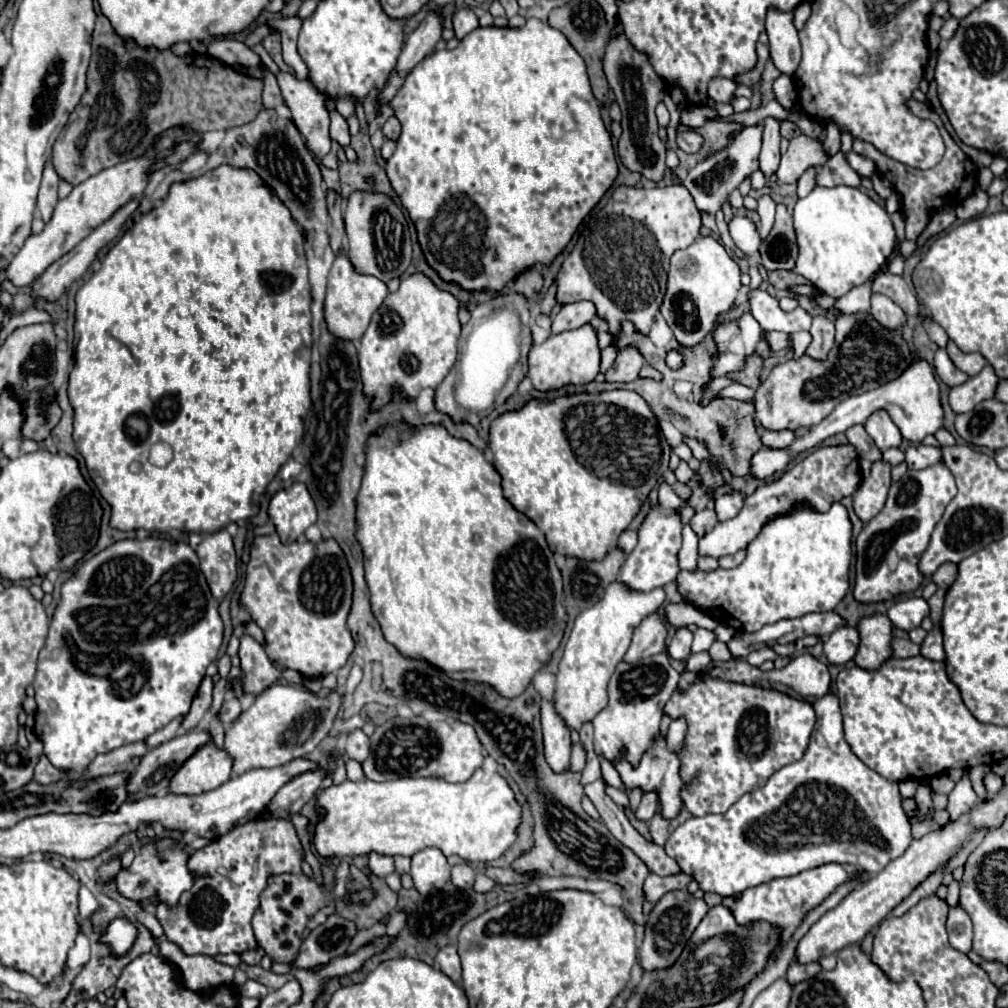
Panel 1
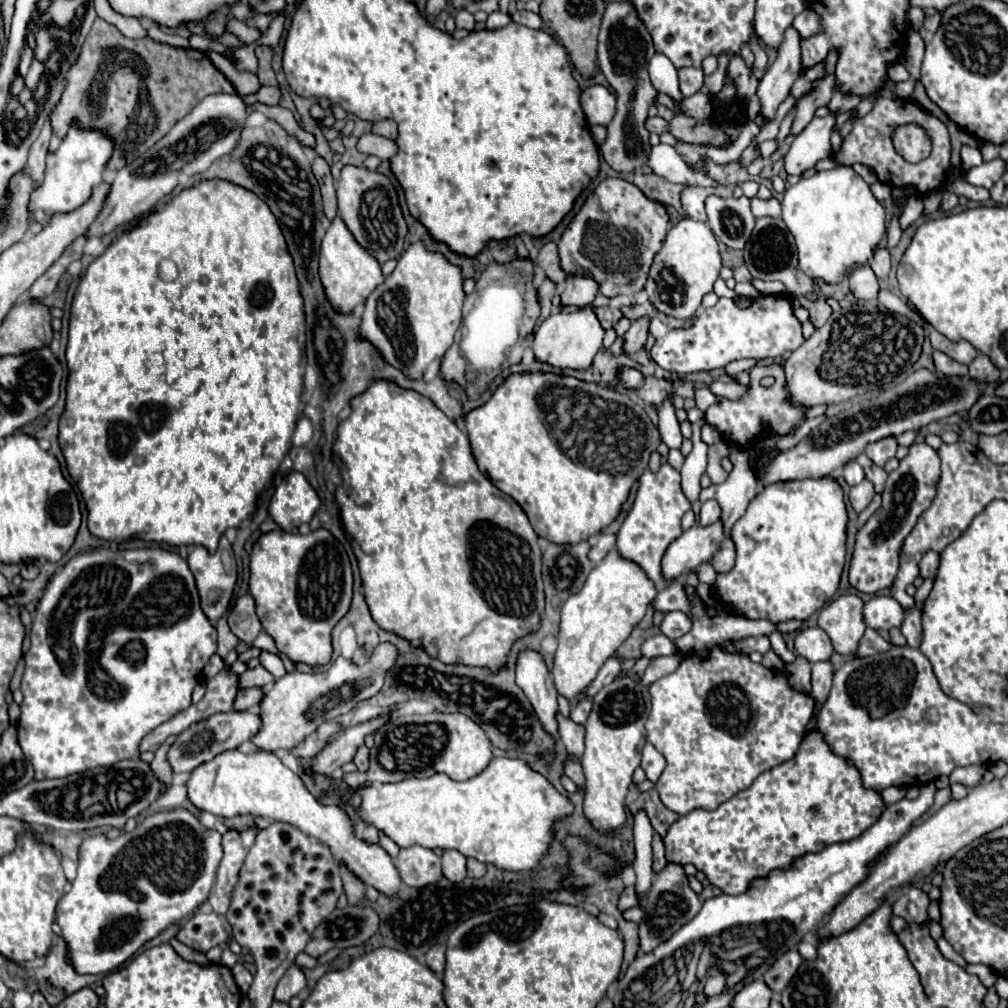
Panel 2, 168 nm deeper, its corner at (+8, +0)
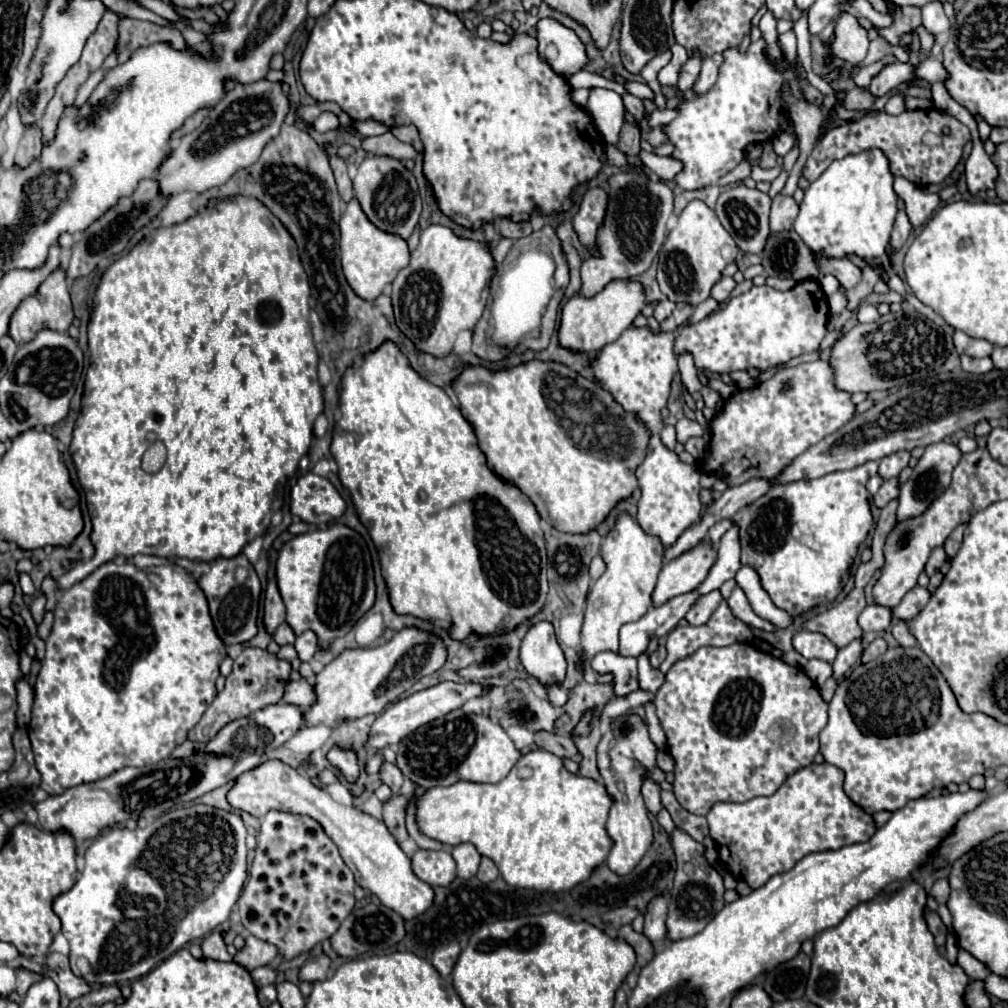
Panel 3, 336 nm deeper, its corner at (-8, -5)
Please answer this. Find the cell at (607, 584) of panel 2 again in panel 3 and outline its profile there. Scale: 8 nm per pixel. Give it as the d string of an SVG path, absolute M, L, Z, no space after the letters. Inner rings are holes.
M622 512L616 518L614 528L606 534L604 544L600 546L600 556L606 562L606 570L592 584L582 626L582 650L586 652L588 660L604 650L618 652L620 626L642 618L652 606L650 596L656 586L658 572L664 566L664 546L660 538L646 534L636 518L632 518L628 512Z

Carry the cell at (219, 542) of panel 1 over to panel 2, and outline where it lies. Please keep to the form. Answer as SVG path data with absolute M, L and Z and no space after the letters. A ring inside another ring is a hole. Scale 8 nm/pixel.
M226 537L220 539L216 553L208 553L208 549L204 549L200 545L192 547L192 553L188 555L188 565L190 565L190 571L196 577L196 587L198 587L198 593L200 593L202 609L204 609L206 617L212 623L216 623L218 617L222 617L226 613L234 585L236 585L236 561L234 561L234 553L232 553L228 539Z

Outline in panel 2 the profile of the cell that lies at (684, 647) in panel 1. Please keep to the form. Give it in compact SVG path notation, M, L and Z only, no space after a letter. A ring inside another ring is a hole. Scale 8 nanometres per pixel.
M670 611L662 625L660 625L660 631L668 637L668 639L676 639L676 637L682 637L684 633L688 633L688 629L692 629L692 621L688 619L688 615L684 615L682 611Z

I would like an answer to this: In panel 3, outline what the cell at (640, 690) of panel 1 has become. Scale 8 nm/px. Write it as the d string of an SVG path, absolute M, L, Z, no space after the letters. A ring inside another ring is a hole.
M634 714L616 718L612 732L604 734L598 744L598 768L602 774L602 782L614 798L614 806L610 808L606 824L606 830L614 840L614 848L608 856L608 866L618 876L630 874L654 840L652 822L648 818L648 808L644 806L640 786L650 770L656 766L656 752L658 750L648 736L648 724Z

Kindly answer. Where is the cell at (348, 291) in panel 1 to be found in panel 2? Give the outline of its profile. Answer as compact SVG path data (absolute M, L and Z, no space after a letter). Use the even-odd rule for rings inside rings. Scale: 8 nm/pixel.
M340 217L332 221L322 241L318 273L320 273L320 281L324 285L328 303L332 305L332 309L336 309L336 313L352 313L368 299L368 293L372 293L372 289L376 289L376 285L384 281L378 261L356 243L356 239L352 237L352 233L348 231L348 227Z

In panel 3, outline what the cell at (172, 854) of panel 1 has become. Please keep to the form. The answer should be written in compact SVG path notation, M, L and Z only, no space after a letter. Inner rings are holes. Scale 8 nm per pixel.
M206 804L162 814L146 828L108 828L84 854L84 870L76 884L54 898L52 908L70 942L70 968L88 984L136 980L172 956L190 940L210 934L228 920L248 876L246 826L240 814Z

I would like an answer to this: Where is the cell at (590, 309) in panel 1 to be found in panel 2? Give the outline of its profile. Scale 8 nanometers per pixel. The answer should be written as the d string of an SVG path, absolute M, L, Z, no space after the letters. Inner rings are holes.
M574 275L574 277L566 277L566 291L562 293L560 301L566 307L592 305L592 301L596 299L596 293L598 293L596 281L584 277L584 275Z

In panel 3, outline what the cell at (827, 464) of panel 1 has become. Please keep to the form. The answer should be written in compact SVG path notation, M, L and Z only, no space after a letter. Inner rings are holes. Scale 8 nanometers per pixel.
M700 542L692 550L684 552L680 558L674 558L672 562L664 564L658 574L656 588L652 592L652 606L662 606L674 596L696 590L704 582L714 560L716 548L712 544Z

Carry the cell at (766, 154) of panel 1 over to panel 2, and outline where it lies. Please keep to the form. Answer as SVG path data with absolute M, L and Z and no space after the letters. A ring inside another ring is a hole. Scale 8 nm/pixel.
M790 27L786 29L774 65L758 83L756 95L760 99L760 117L764 123L770 123L776 117L778 105L788 97L790 87L800 77L800 73L800 35Z

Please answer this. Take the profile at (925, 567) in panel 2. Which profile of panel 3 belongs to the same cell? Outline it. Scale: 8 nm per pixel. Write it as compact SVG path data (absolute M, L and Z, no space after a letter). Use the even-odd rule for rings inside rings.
M934 548L932 554L930 554L930 558L928 558L928 562L926 562L926 574L932 576L944 562L946 562L946 552L944 552L944 548Z

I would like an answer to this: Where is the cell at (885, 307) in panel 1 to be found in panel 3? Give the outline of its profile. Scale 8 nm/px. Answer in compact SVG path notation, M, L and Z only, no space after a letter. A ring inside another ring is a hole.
M820 256L818 258L818 278L822 278L824 274L832 274L838 278L842 288L854 288L860 282L860 268L854 266L850 260L846 258L826 258Z

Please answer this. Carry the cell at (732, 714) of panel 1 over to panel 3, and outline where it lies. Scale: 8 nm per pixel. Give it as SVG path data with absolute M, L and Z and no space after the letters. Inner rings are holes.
M744 642L722 648L702 646L676 662L666 672L654 706L668 738L668 752L676 762L674 794L682 808L700 816L706 816L716 802L772 796L788 776L812 764L818 752L818 734L828 722L828 704L800 668Z

